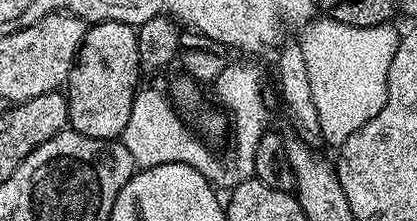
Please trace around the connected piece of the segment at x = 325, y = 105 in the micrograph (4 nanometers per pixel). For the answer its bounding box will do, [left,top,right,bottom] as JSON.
[299,18,401,146]

